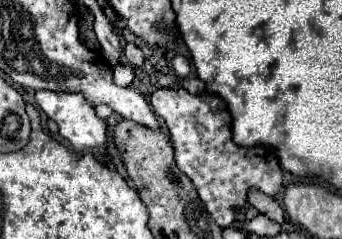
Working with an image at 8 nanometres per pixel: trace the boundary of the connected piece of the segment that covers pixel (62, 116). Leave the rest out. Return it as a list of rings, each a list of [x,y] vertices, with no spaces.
[[[39,90],[35,94],[41,110],[59,124],[59,134],[69,140],[75,152],[89,152],[95,148],[107,148],[107,122],[95,114],[95,108],[81,94]]]

